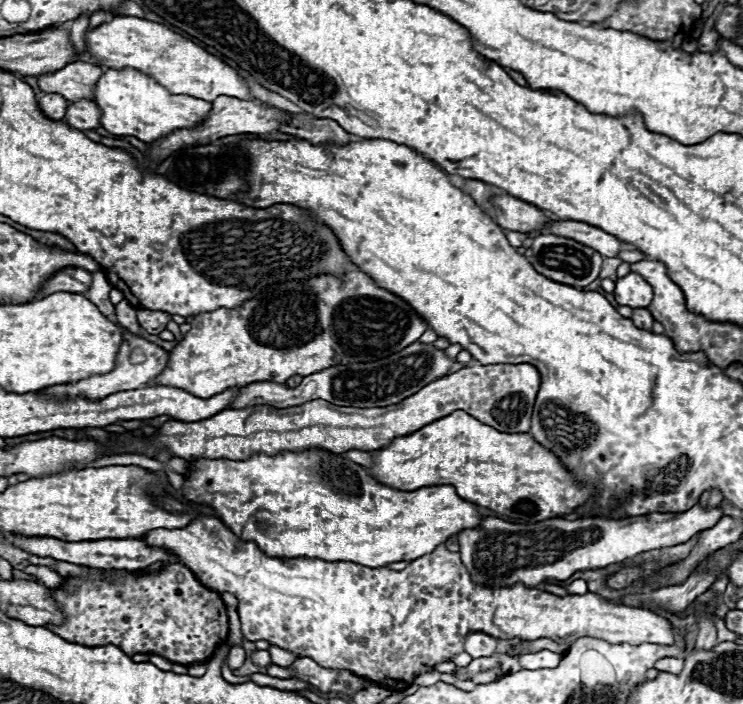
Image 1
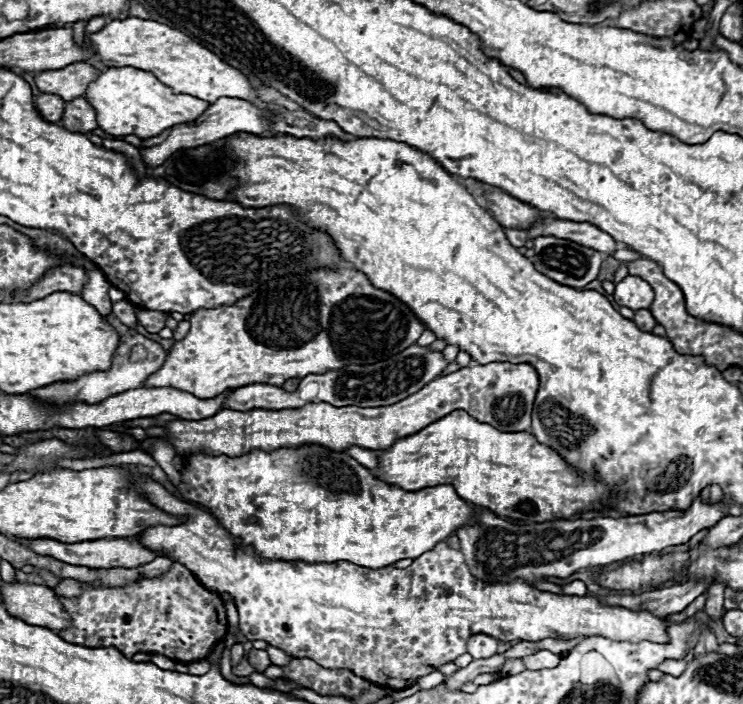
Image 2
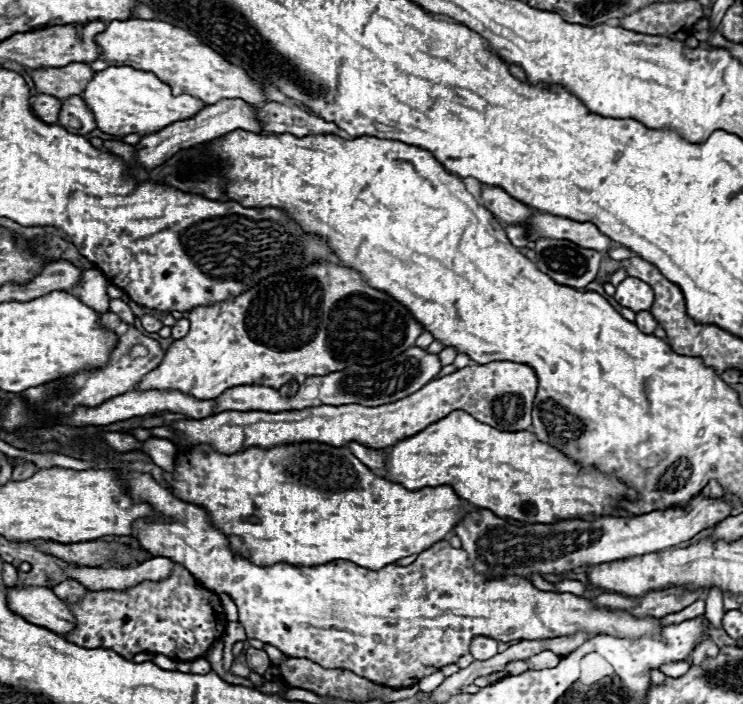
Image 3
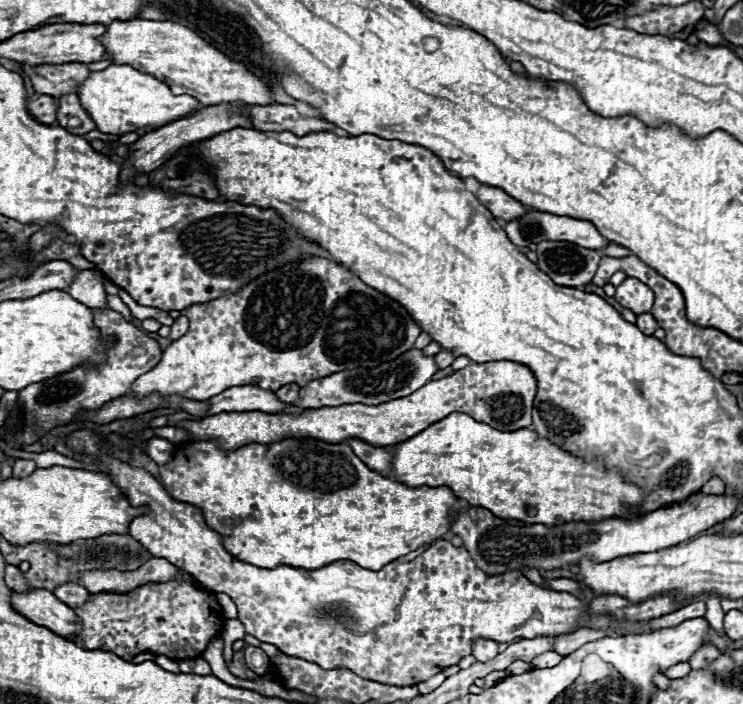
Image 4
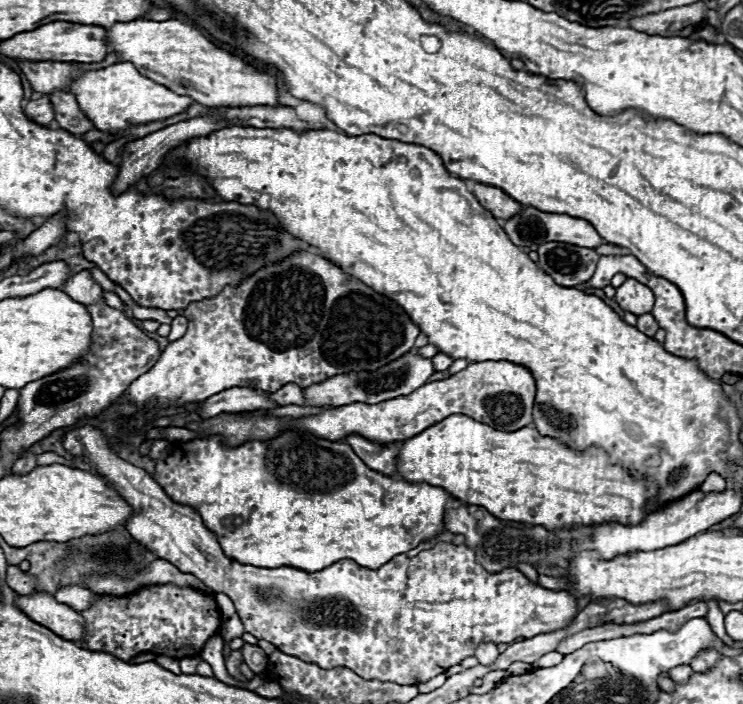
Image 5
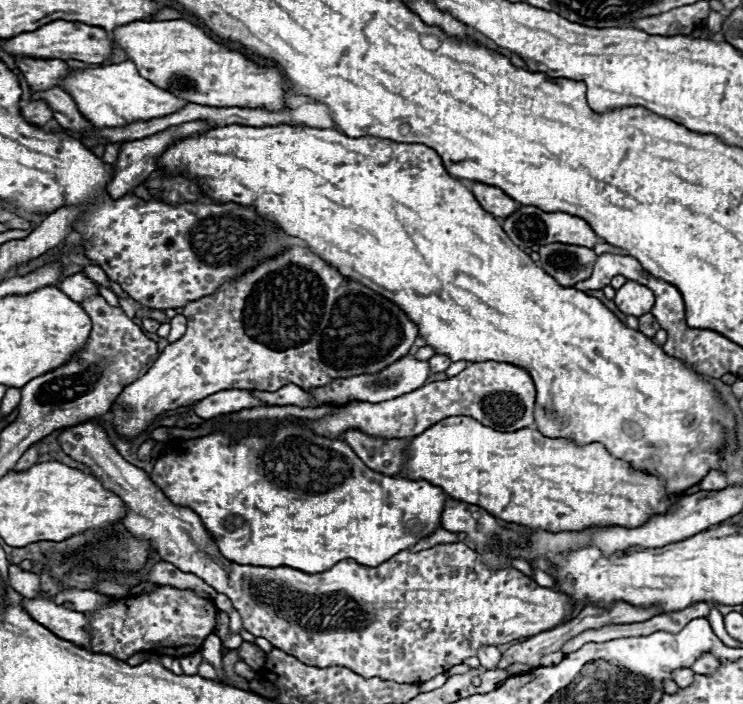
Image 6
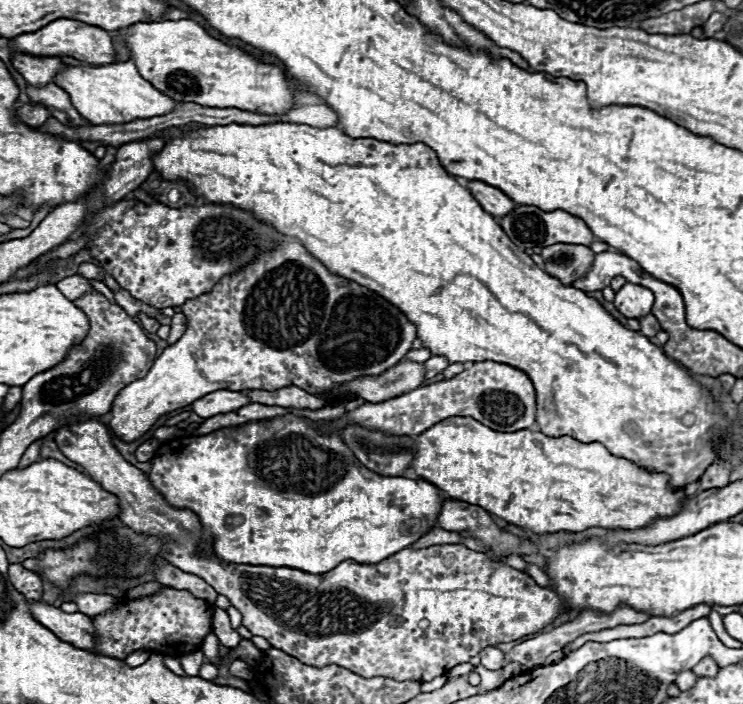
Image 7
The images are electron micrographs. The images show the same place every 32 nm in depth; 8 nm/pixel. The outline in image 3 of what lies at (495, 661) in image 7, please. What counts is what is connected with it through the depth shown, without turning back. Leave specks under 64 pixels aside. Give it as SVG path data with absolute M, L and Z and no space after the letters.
M478 636L478 638L474 638L472 644L470 644L470 654L472 654L476 660L488 660L488 658L492 658L492 656L498 654L496 646L498 646L496 640Z

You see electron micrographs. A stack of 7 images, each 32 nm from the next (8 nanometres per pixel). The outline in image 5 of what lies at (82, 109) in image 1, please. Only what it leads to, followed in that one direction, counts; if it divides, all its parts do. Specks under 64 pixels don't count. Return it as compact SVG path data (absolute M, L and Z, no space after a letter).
M54 90L44 96L50 98L50 102L54 106L54 116L56 116L56 122L60 124L60 128L64 128L72 134L86 134L90 128L94 128L94 124L84 116L84 112L78 108L76 98L70 92Z

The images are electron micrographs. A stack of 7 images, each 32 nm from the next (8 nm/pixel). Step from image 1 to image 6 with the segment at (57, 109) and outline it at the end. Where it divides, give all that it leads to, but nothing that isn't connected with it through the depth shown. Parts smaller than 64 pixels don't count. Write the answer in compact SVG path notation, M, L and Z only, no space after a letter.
M44 100L28 102L26 106L20 108L20 114L28 124L34 124L34 126L44 126L48 120L52 120L52 110Z

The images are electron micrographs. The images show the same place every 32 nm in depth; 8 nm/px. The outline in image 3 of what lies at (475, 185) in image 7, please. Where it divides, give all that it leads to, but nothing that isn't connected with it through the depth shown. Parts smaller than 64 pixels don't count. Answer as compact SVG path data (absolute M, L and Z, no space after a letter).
M482 186L480 198L482 198L482 204L504 224L520 224L532 214L532 208L528 208L526 204L520 204L516 198L508 196L500 188Z

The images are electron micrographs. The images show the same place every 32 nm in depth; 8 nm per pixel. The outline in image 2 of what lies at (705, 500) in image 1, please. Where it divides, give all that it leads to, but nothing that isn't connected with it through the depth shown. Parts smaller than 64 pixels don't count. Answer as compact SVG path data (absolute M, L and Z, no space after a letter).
M710 484L710 486L706 486L706 488L702 490L700 498L702 498L702 500L712 500L712 502L716 502L716 500L722 500L724 494L722 494L722 490L720 490L718 484Z

